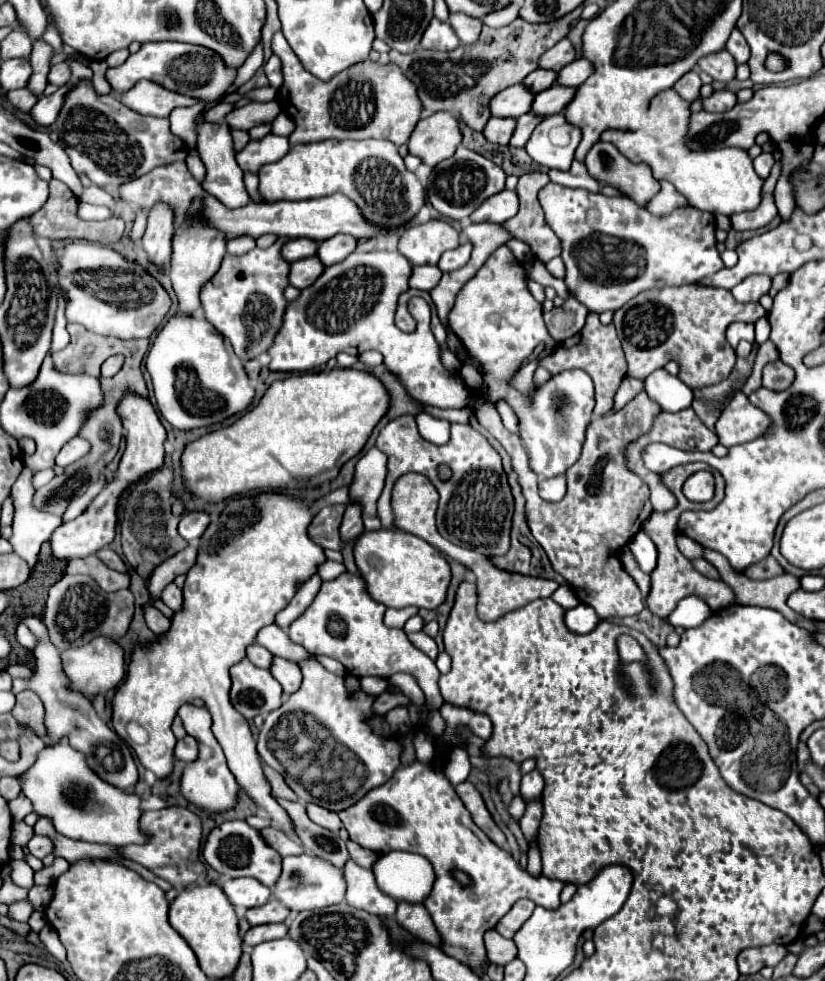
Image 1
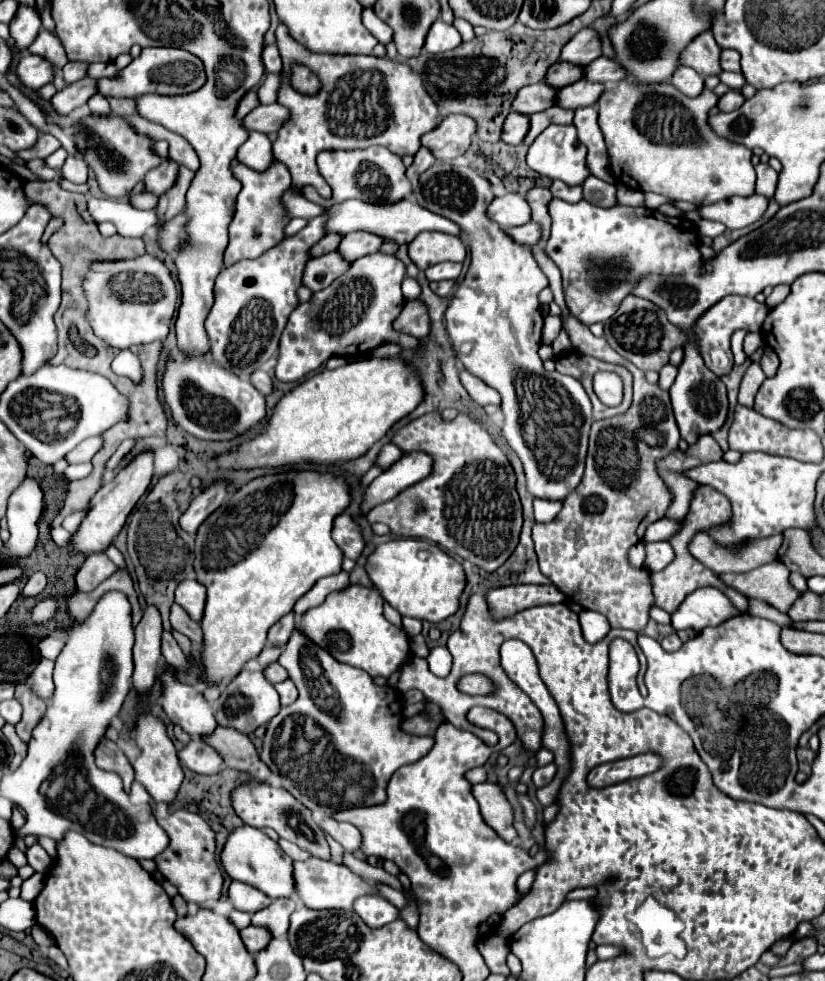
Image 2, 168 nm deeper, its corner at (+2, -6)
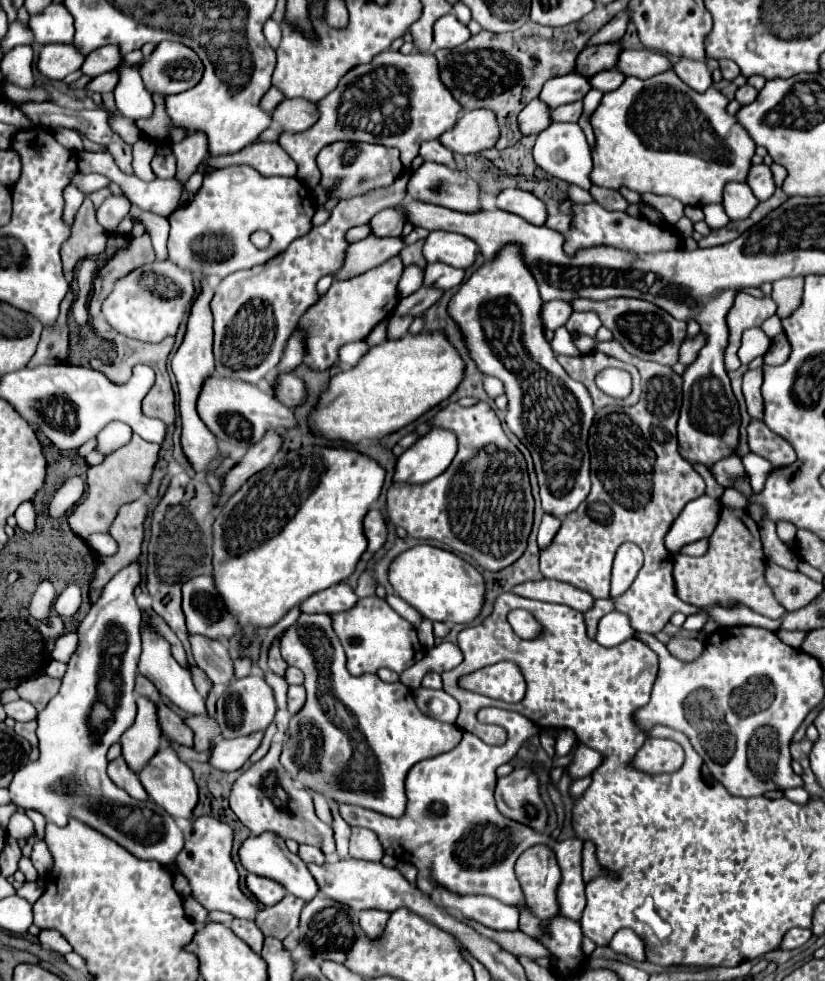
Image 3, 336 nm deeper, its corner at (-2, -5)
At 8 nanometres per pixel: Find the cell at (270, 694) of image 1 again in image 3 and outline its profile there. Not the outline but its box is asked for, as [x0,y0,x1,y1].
[216,675,276,739]

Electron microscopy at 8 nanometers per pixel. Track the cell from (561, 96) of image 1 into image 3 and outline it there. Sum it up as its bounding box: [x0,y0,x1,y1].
[590,67,626,93]

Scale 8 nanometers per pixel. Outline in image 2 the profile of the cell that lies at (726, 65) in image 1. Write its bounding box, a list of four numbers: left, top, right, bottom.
[680,32,722,76]

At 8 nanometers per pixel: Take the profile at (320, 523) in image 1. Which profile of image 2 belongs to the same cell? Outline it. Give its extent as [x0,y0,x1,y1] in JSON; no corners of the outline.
[332,514,364,560]

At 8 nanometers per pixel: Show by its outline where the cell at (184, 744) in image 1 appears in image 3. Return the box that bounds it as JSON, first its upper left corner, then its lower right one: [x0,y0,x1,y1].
[208,731,264,771]

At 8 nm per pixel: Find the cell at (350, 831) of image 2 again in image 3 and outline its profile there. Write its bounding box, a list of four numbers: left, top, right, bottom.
[350,827,384,863]

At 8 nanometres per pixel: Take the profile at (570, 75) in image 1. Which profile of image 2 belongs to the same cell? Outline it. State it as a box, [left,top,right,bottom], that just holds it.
[584,58,626,84]

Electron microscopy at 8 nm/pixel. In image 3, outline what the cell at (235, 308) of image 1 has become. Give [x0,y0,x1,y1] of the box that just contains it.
[210,173,410,383]

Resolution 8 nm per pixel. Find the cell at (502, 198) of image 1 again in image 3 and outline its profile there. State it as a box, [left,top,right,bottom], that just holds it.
[496,189,548,225]

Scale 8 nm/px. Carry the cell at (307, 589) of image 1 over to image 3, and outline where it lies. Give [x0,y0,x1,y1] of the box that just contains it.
[266,645,288,677]

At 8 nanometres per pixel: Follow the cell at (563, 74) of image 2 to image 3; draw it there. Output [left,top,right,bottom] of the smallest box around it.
[576,41,622,77]

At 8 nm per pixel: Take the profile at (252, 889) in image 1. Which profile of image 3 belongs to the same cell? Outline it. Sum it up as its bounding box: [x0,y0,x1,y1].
[246,873,286,905]

